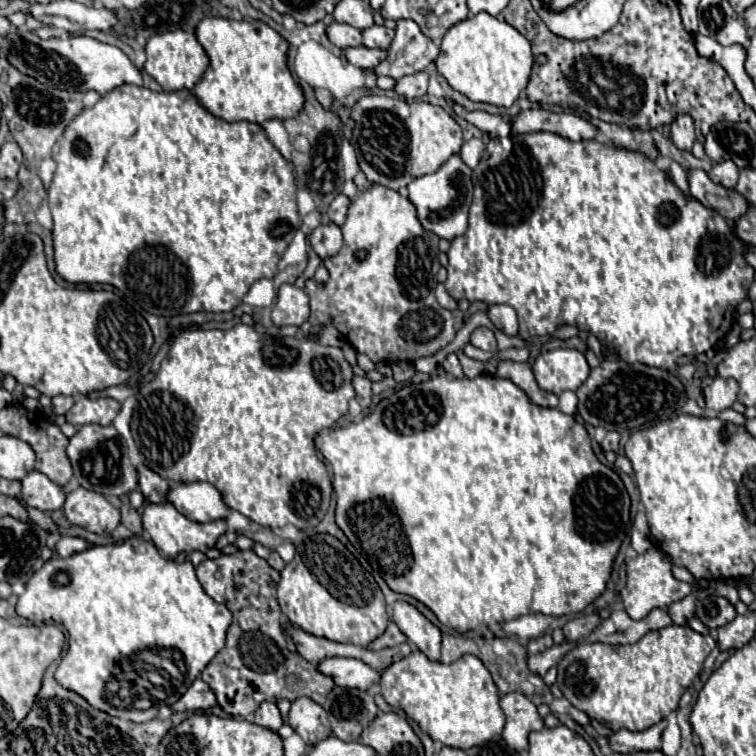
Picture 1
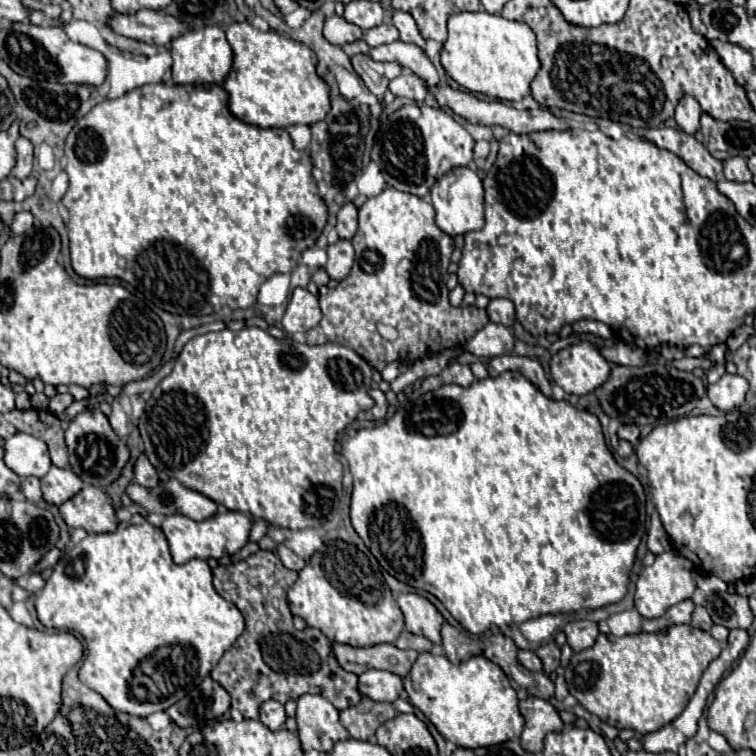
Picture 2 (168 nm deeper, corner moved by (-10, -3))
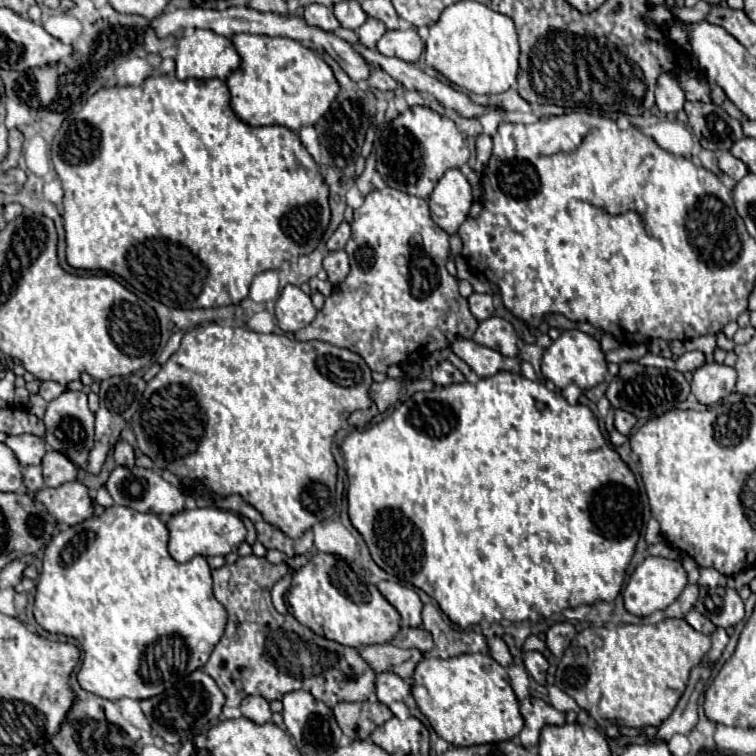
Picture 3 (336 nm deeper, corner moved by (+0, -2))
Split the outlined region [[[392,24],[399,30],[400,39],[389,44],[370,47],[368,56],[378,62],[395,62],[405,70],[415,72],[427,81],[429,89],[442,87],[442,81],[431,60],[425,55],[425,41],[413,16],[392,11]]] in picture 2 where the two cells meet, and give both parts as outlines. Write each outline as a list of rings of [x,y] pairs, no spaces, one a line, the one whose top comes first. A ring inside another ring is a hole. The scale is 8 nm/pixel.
[[[392,11],[392,24],[395,25],[395,28],[399,30],[400,40],[402,42],[415,44],[419,47],[423,53],[425,53],[425,41],[417,23],[415,22],[413,16],[407,12]]]
[[[399,39],[389,44],[370,47],[368,56],[378,62],[395,62],[405,70],[415,72],[427,81],[430,90],[443,85],[429,57],[415,44],[402,42]]]

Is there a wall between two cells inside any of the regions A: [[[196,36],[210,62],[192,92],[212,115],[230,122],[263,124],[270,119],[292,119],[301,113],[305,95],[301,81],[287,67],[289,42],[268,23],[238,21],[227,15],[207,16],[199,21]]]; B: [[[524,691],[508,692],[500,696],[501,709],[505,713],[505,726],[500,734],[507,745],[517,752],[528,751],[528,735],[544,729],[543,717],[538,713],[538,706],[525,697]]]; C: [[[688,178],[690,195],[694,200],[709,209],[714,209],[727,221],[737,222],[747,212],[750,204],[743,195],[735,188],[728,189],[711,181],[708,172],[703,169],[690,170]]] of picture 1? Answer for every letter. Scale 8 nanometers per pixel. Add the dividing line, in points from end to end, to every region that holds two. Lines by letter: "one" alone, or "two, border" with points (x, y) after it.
A: one
B: one
C: one

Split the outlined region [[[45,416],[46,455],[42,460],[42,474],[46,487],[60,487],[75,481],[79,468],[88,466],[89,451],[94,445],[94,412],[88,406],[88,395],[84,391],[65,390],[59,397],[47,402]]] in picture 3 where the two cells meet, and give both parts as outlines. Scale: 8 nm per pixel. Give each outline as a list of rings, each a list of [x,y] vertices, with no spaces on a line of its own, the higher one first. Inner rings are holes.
[[[65,390],[59,397],[47,402],[45,416],[42,418],[45,425],[45,442],[47,449],[60,451],[77,468],[88,466],[89,451],[94,445],[94,412],[88,406],[88,395],[84,391]]]
[[[47,449],[42,460],[42,474],[46,487],[60,487],[63,483],[76,480],[78,468],[66,458],[65,454]]]

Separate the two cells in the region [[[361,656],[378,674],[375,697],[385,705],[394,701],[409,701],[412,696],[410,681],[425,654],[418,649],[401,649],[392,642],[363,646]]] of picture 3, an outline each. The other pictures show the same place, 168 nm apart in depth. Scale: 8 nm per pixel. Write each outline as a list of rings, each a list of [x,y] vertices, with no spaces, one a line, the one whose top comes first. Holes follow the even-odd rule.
[[[392,642],[363,646],[361,656],[377,674],[392,672],[411,681],[412,675],[425,654],[418,649],[401,649]]]
[[[382,672],[375,680],[375,697],[385,705],[394,701],[409,701],[412,696],[410,681],[402,679],[400,675],[392,672]]]

